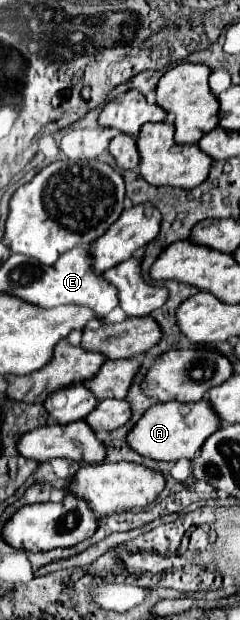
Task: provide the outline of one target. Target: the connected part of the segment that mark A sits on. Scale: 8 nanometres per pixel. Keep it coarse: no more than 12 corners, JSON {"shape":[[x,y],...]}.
{"shape":[[207,399],[157,403],[127,435],[159,461],[193,459],[221,427]]}

